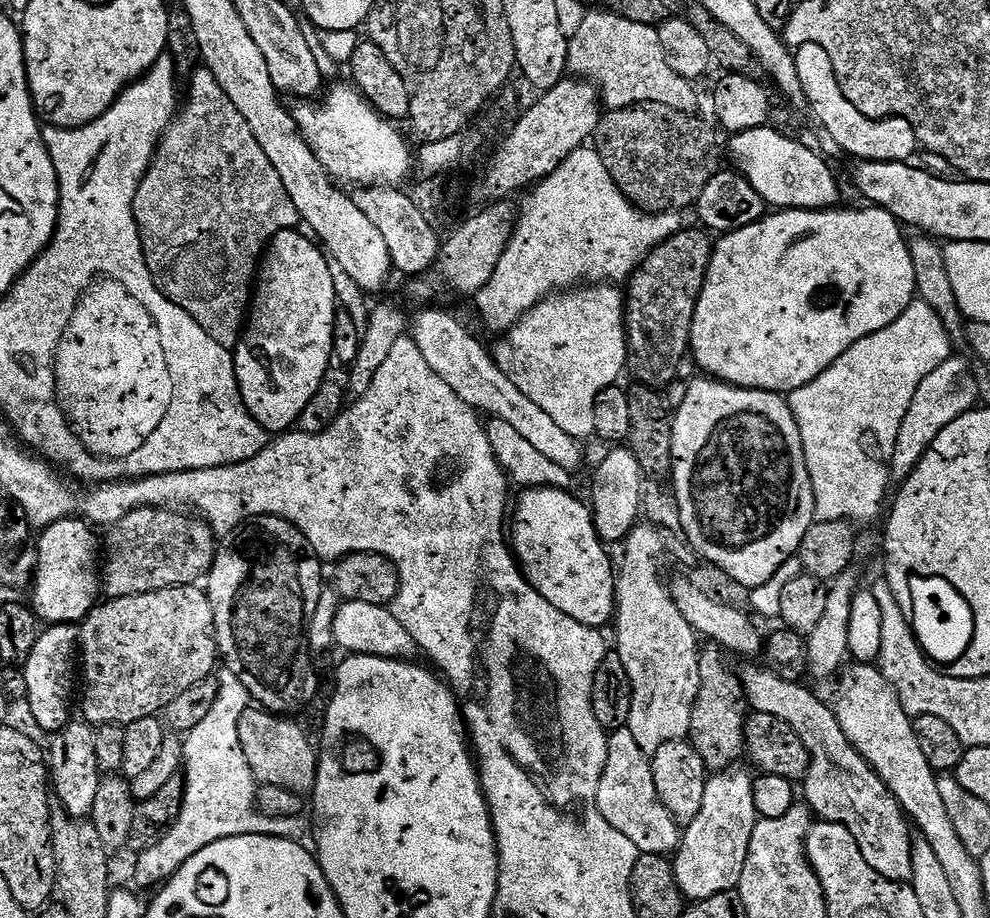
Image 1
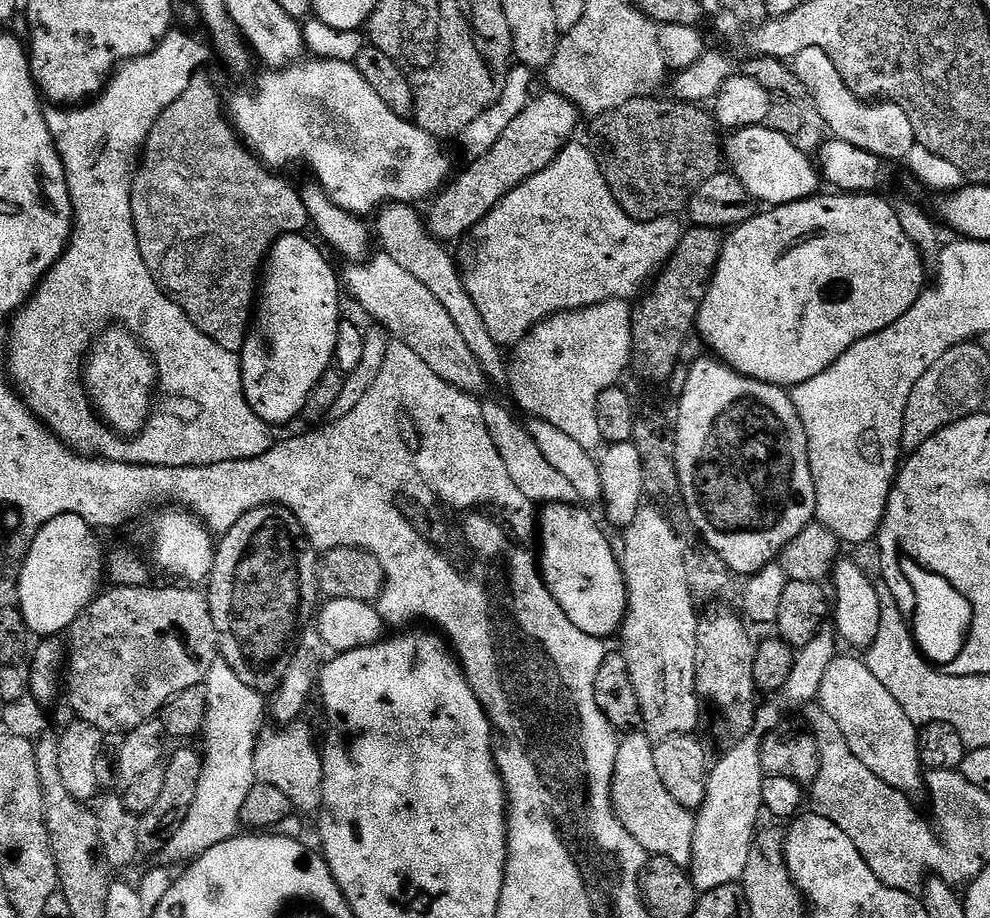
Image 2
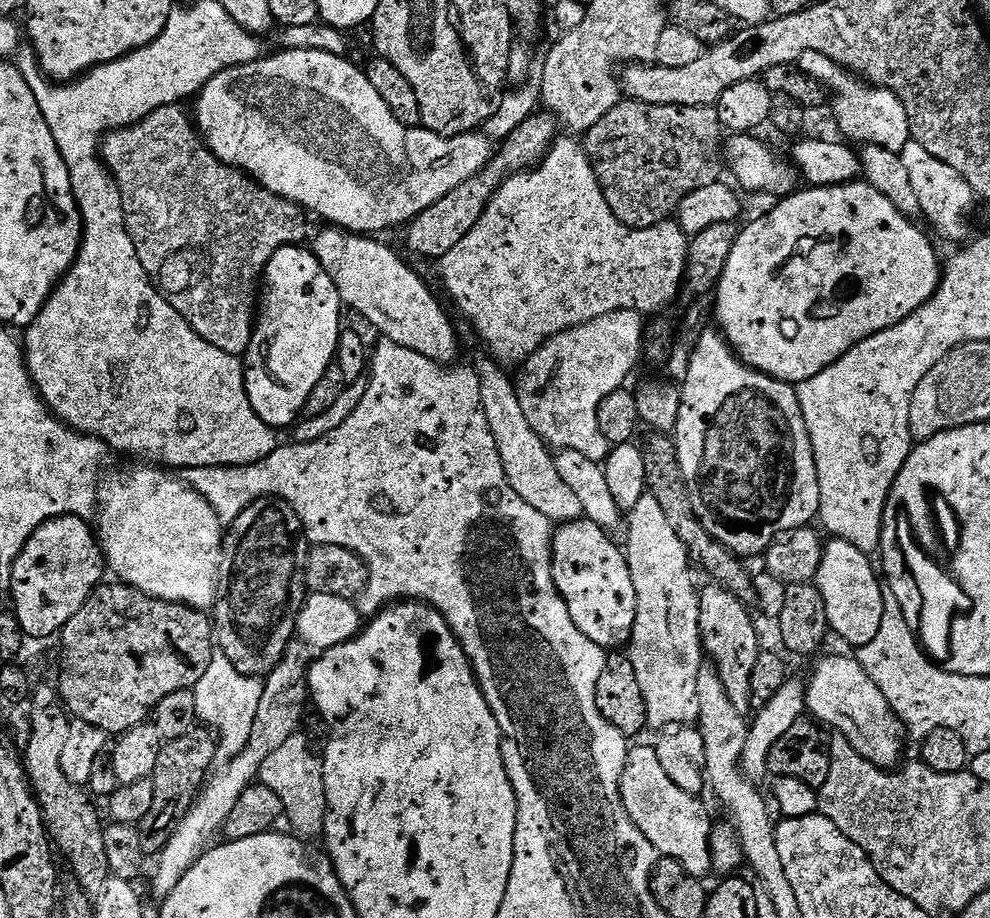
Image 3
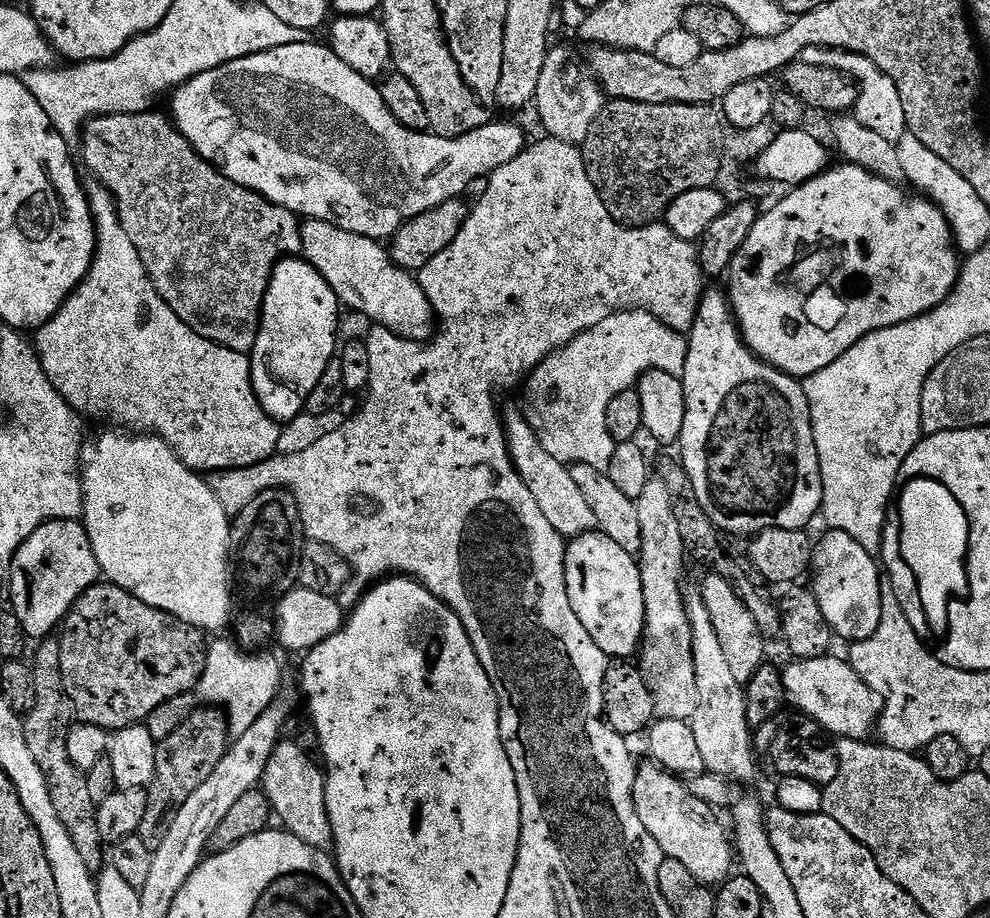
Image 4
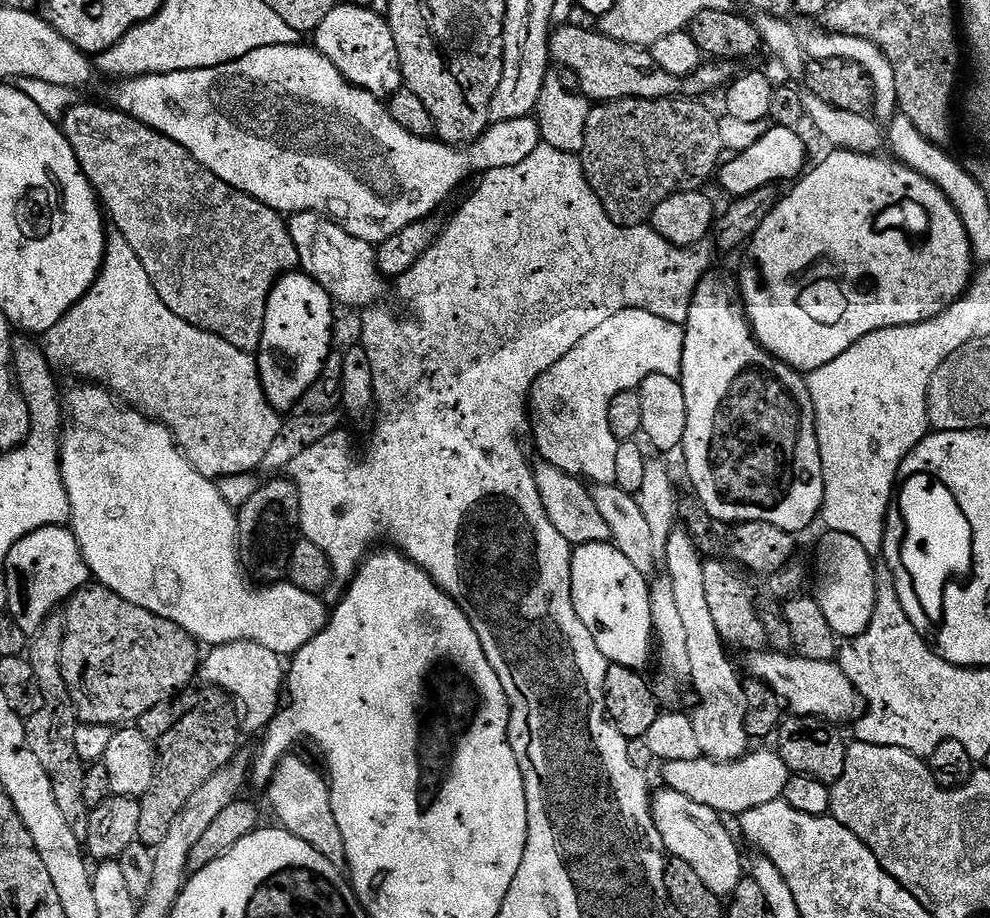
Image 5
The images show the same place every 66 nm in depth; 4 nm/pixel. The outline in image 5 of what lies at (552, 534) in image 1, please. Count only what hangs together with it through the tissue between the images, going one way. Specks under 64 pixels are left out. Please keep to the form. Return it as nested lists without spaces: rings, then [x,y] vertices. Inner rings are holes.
[[[594,542],[593,544],[577,544],[572,550],[572,601],[578,618],[582,618],[582,626],[590,630],[590,638],[594,638],[594,646],[602,650],[602,654],[608,659],[609,664],[626,666],[644,670],[649,667],[654,656],[654,637],[652,634],[652,615],[650,614],[649,577],[643,576],[622,550],[609,542]]]

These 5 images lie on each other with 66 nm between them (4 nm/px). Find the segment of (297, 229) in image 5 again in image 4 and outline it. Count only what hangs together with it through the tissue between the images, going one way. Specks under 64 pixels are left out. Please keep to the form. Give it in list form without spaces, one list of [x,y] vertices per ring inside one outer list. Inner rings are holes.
[[[309,219],[303,221],[300,237],[304,239],[303,259],[307,260],[310,266],[314,266],[314,270],[318,270],[322,278],[326,278],[330,290],[334,290],[334,294],[345,309],[353,308],[354,311],[361,312],[366,319],[372,320],[368,322],[381,328],[389,328],[404,340],[431,341],[438,324],[438,317],[432,311],[430,298],[426,298],[422,286],[413,273],[407,272],[405,268],[399,268],[392,261],[389,249],[381,241],[350,234],[350,230],[342,230],[330,222]]]

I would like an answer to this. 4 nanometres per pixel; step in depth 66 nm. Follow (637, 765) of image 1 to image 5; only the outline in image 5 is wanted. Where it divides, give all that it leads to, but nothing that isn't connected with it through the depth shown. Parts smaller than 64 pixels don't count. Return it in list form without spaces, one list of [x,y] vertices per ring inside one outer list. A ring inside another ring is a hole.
[[[665,787],[659,791],[651,793],[652,817],[654,826],[658,826],[658,834],[662,834],[665,853],[687,862],[715,896],[732,896],[734,890],[738,890],[738,882],[745,879],[746,864],[740,861],[740,848],[723,824],[725,821],[721,813],[710,810],[710,806],[698,806],[698,802],[690,802],[686,794],[678,794]]]

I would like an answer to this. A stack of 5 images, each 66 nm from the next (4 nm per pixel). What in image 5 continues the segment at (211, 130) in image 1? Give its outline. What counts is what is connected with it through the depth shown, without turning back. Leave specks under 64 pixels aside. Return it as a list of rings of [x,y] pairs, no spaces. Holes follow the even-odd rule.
[[[73,103],[64,114],[62,131],[82,166],[84,177],[92,183],[92,188],[96,191],[111,227],[120,232],[122,238],[126,238],[126,242],[130,242],[130,250],[134,250],[134,254],[138,254],[138,262],[142,262],[142,266],[146,266],[146,274],[150,274],[150,282],[154,286],[154,290],[158,290],[158,298],[162,298],[162,302],[166,302],[166,306],[174,315],[190,322],[190,326],[200,328],[203,332],[209,332],[230,342],[230,346],[238,346],[238,350],[255,353],[262,342],[266,302],[270,290],[281,276],[300,268],[298,250],[294,246],[294,238],[288,233],[285,217],[270,206],[250,198],[246,193],[234,190],[234,186],[222,182],[222,178],[210,174],[210,170],[206,170],[206,166],[202,166],[188,151],[182,146],[178,146],[178,142],[166,138],[160,132],[155,132],[150,126],[146,126],[140,120],[135,120],[133,116],[117,112],[115,107],[107,107],[103,108],[100,104]]]

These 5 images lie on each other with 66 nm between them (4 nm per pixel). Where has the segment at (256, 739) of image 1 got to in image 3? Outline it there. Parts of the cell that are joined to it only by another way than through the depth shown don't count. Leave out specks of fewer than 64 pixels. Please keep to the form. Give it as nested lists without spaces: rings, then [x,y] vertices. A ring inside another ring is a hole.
[[[297,734],[286,738],[278,750],[264,762],[258,777],[259,783],[270,786],[274,794],[278,794],[284,807],[284,816],[292,823],[292,832],[297,837],[323,837],[324,819],[328,813],[328,799],[326,798],[326,782],[324,781],[324,765],[321,757],[312,753],[308,740],[304,734]]]

